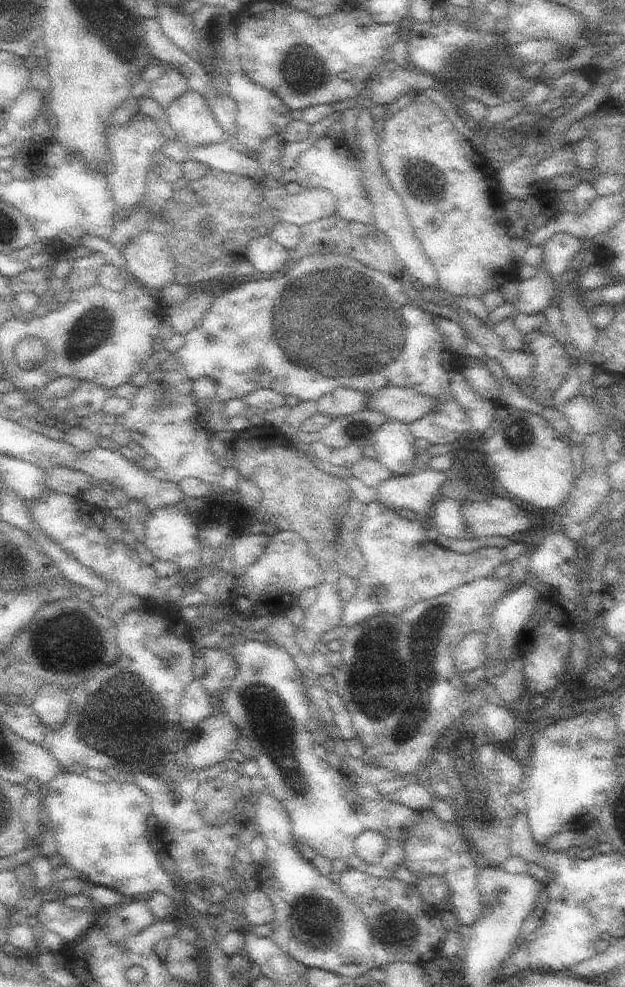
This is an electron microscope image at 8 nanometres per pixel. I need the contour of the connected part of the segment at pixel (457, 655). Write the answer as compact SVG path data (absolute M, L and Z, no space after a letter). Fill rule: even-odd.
M473 632L458 644L453 652L454 664L464 672L477 669L487 657L486 635L483 632Z

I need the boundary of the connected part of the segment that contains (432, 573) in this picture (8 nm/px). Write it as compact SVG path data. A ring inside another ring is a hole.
M378 500L371 502L364 510L364 518L357 534L359 549L366 559L365 571L357 578L356 593L346 600L341 624L348 627L368 622L370 619L384 614L400 616L416 602L442 596L456 590L464 583L471 583L477 578L492 577L492 574L505 563L506 548L483 546L473 553L459 553L446 549L435 541L429 541L425 535L426 526L422 520L414 520L414 516L402 516L402 512L384 506ZM384 588L385 596L380 600L372 596L373 589Z

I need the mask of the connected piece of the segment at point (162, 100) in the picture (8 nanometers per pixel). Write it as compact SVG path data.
M166 66L164 74L150 84L150 96L166 111L167 108L189 89L184 75L176 68Z

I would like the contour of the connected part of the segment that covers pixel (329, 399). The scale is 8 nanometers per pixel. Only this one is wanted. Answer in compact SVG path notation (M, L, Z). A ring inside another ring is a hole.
M338 387L317 400L317 410L333 419L345 417L367 408L369 392Z

